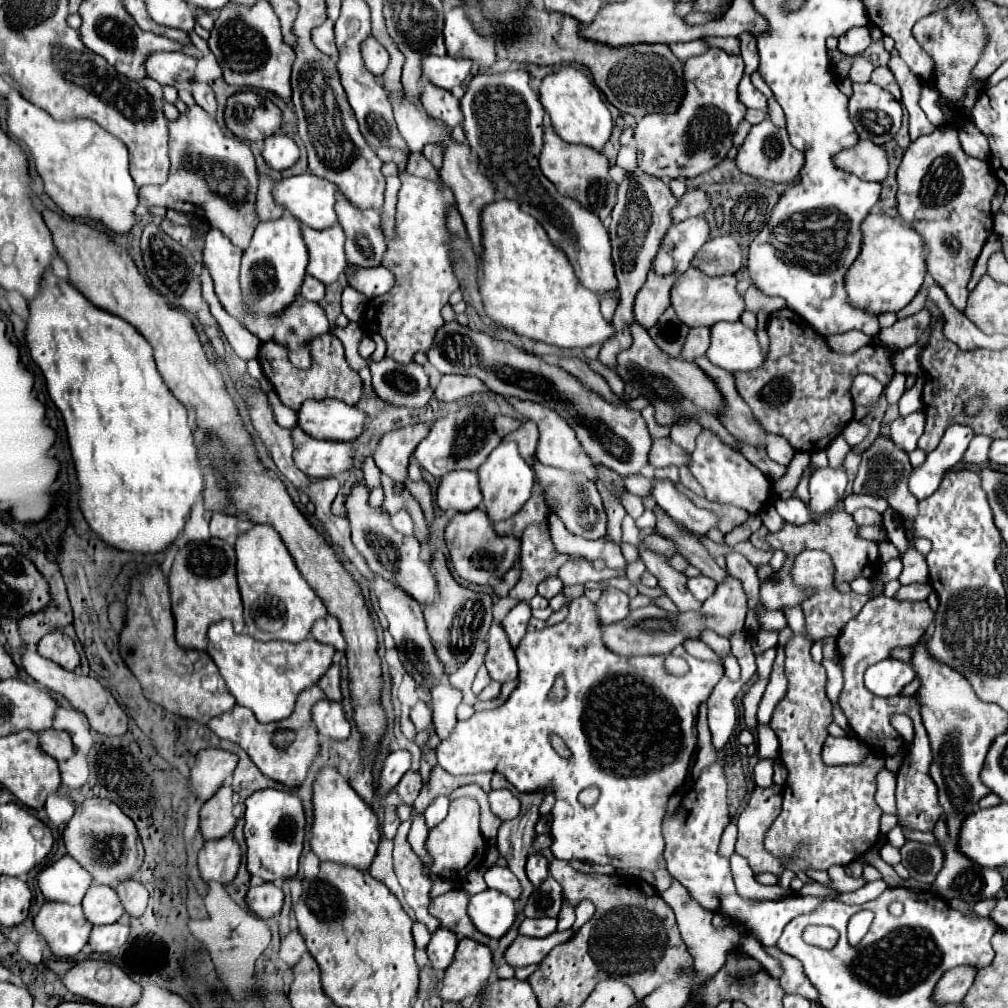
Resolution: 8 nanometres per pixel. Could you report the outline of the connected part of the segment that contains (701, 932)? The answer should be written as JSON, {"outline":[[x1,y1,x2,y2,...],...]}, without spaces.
{"outline":[[676,880,674,884,662,892,662,898,670,904,670,908,674,910,676,914,676,922,678,922,678,928,680,928,680,934,682,934,682,940,686,942,688,948,692,948,692,954,694,954,694,968,696,968,696,982,694,986,706,986,708,978,712,978,724,964,726,964,726,956,728,956,728,950,734,950,738,948,738,942,740,942,740,932,736,928,722,928,722,930,716,930,712,926,712,912,710,910,702,910,698,904,694,904,694,900,686,894,686,888,680,886]]}

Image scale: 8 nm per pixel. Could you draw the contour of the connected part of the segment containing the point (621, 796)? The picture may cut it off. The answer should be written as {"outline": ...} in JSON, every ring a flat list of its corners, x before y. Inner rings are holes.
{"outline":[[580,596,576,600,570,602,570,612,566,616,564,622,560,624,554,624,554,626,546,626,542,630,536,630,536,632,528,632,520,646,516,648,516,658,518,658,518,666,520,666,520,684,518,688,512,692,512,696,508,698,506,704,502,704,500,708,496,710,484,710,484,712,476,712,472,718,468,720,462,720,456,724,452,736,444,742,440,742,440,746,436,748,436,758,438,758,438,764,450,772,450,774,476,774,476,772,500,772,504,774,514,786,516,790,520,792,544,792,544,788,550,788,548,792,554,794,556,798,556,804,552,808,552,854,554,858,558,860,582,860,582,862,594,862,594,864,610,864,614,866,616,870,626,870,626,868,640,868,640,870,646,870,646,872,656,872,664,860,664,838,662,838,662,832,660,832,660,824,662,824,662,818,666,814,666,802,670,798,670,794,684,782,686,774,688,774,688,766,690,766,690,760,692,760,692,754,694,754,694,748,696,748,696,716,698,716,698,706,702,700,706,700,712,692,712,688,716,686,716,682,724,676,724,666,718,664,718,662,706,662,706,660,698,660,694,656,690,656,684,646,678,646,672,650,674,656,680,656,684,658,688,664,690,664,690,670,682,676,674,676,666,670,664,666,664,656,632,656,632,658,626,658,626,656,618,656,618,654,612,654,600,640,600,622,596,618,596,610,594,610,594,604,586,598,586,596],[556,676,562,676,564,678,564,684,566,684,566,696,560,700,560,702,552,702,550,698,550,690,552,690,552,682],[552,736,560,736,564,740,564,744,570,748,572,752,572,758,568,764,562,764,562,758,556,754,556,750,552,748,550,744,550,738],[586,786,598,786,600,788,600,798,596,800,594,806,582,806,578,802,578,794,586,788]]}

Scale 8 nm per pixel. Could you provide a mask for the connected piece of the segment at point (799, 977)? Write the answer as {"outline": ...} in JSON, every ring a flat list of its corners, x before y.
{"outline":[[768,946,764,948,766,954,770,954,772,958,776,958,780,962,782,968,782,976,780,976,780,986,784,988,786,994,802,994,804,998,808,998,810,1002,818,1002,818,990,814,990,814,986,808,982,808,978,802,974,802,964,796,958,786,956,784,952,780,952,776,946]]}

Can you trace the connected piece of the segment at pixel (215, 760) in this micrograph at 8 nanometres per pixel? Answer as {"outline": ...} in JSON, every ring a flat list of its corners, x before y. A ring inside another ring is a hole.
{"outline":[[220,748,200,750,196,754,190,774,194,794,204,802,212,798,214,792,222,786,222,782,232,776,236,766,238,766,238,756,234,752]]}

